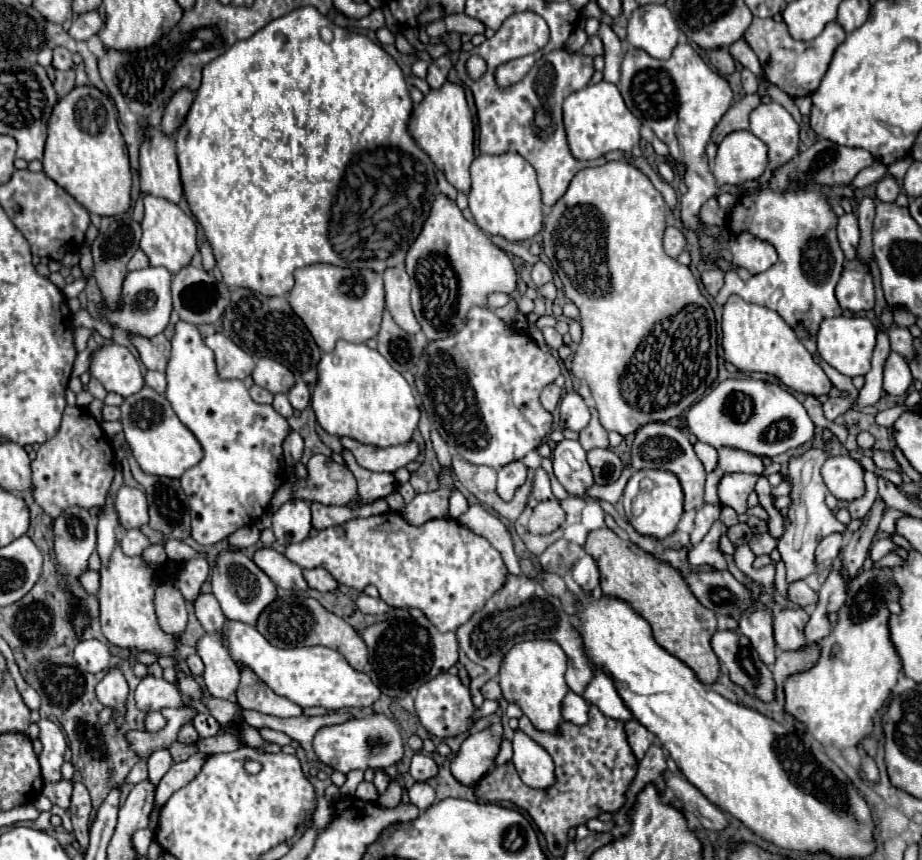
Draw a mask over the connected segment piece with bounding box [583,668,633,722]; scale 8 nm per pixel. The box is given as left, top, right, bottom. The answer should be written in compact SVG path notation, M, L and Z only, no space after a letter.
M595 668L595 674L593 674L589 686L585 688L583 698L589 704L597 706L607 718L617 718L617 720L623 720L623 722L633 718L631 710L625 706L623 698L617 692L613 678L609 678L601 668Z

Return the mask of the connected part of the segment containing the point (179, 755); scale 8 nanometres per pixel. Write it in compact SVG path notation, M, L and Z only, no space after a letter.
M173 742L171 746L169 746L169 752L171 752L171 758L173 758L173 762L177 764L177 762L185 762L189 756L193 756L195 752L197 752L197 748L193 746L193 744L183 744L183 742Z

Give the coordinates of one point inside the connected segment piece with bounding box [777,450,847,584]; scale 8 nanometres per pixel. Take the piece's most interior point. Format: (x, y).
(811, 520)

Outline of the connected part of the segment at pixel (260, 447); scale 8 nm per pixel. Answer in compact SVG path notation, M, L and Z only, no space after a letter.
M177 322L171 346L165 396L203 448L201 462L179 482L191 506L191 536L201 546L211 546L263 516L273 492L285 482L283 442L291 426L273 406L253 402L241 380L217 378L213 352L203 344L197 326Z

